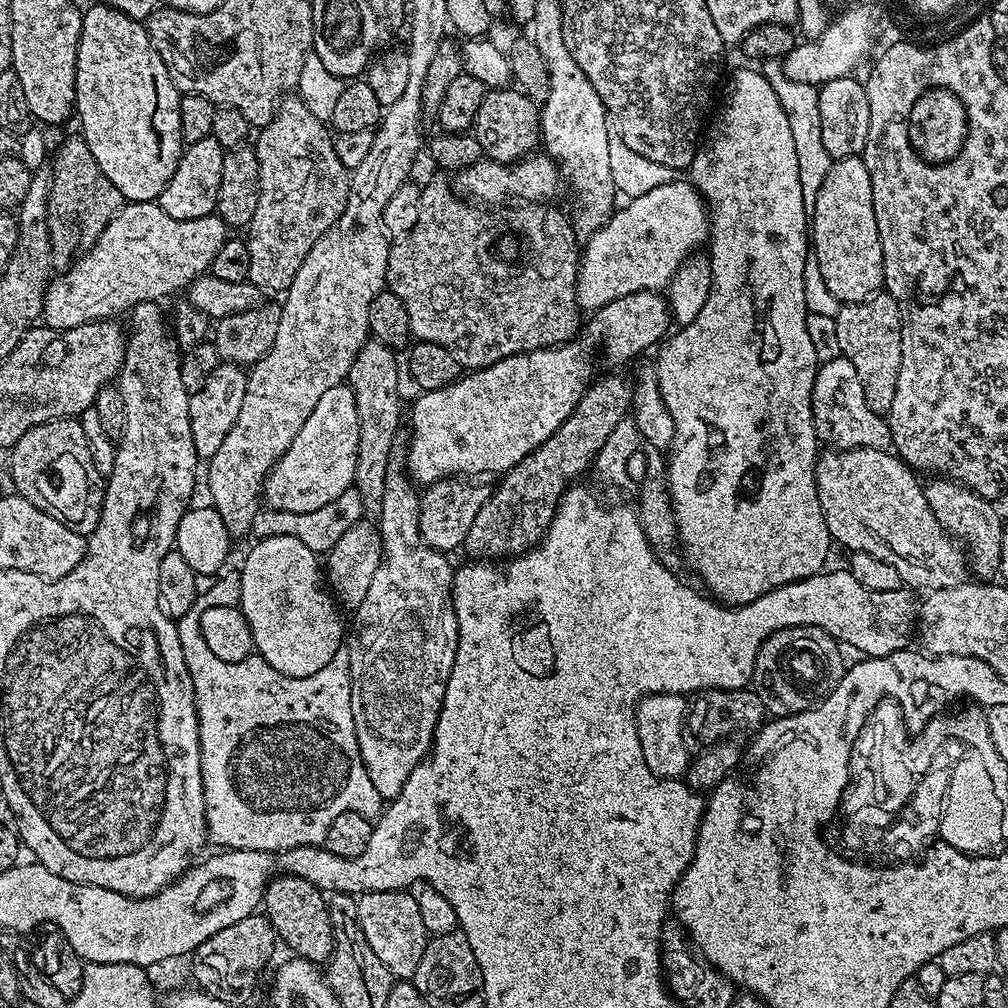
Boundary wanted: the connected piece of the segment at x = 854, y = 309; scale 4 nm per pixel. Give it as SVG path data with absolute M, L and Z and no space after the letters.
M881 290L869 300L857 304L841 304L834 327L836 327L836 344L839 351L858 370L858 382L866 394L866 406L874 414L884 416L894 402L894 390L898 386L898 370L902 366L902 326L904 325L900 304Z

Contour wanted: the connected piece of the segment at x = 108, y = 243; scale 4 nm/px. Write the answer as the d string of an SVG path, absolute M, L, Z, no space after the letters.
M137 200L135 202L125 203L124 207L120 209L120 213L106 226L106 230L102 230L98 242L88 251L87 256L80 257L67 272L57 275L55 279L49 283L48 289L46 290L46 298L44 299L43 323L49 328L56 329L57 332L65 332L74 326L82 326L91 320L111 320L119 317L119 312L124 312L124 314L131 313L132 309L144 303L146 300L163 301L163 296L172 296L179 288L180 291L187 289L192 281L205 275L212 267L214 256L222 251L224 243L229 240L229 238L230 229L228 225L215 214L203 216L197 220L179 220L178 218L170 218L170 214L166 214L166 210L162 210L159 203L150 200Z

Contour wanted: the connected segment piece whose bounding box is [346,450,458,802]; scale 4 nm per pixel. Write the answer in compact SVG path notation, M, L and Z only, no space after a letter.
M396 450L386 466L385 494L378 531L382 543L380 566L370 578L366 598L354 609L346 651L350 654L352 675L352 713L360 757L374 782L374 788L385 801L399 796L406 778L432 751L432 739L438 726L438 714L446 694L448 679L458 650L458 618L452 605L454 564L449 557L429 546L420 533L420 497L417 485L405 464L403 451Z

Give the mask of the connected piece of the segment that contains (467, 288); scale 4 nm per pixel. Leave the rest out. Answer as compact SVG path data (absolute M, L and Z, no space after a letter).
M443 175L436 176L428 185L424 184L420 193L420 213L412 228L407 229L405 240L400 240L388 249L388 278L386 288L396 294L406 306L409 314L411 335L417 341L434 342L438 346L447 348L455 354L465 369L489 368L494 362L502 358L517 356L523 352L533 352L539 348L555 348L557 344L566 344L569 340L577 339L582 328L582 309L576 301L576 277L580 266L581 249L576 248L578 237L572 229L572 221L558 209L552 208L548 202L520 202L515 206L477 206L467 199L461 198L443 180Z

